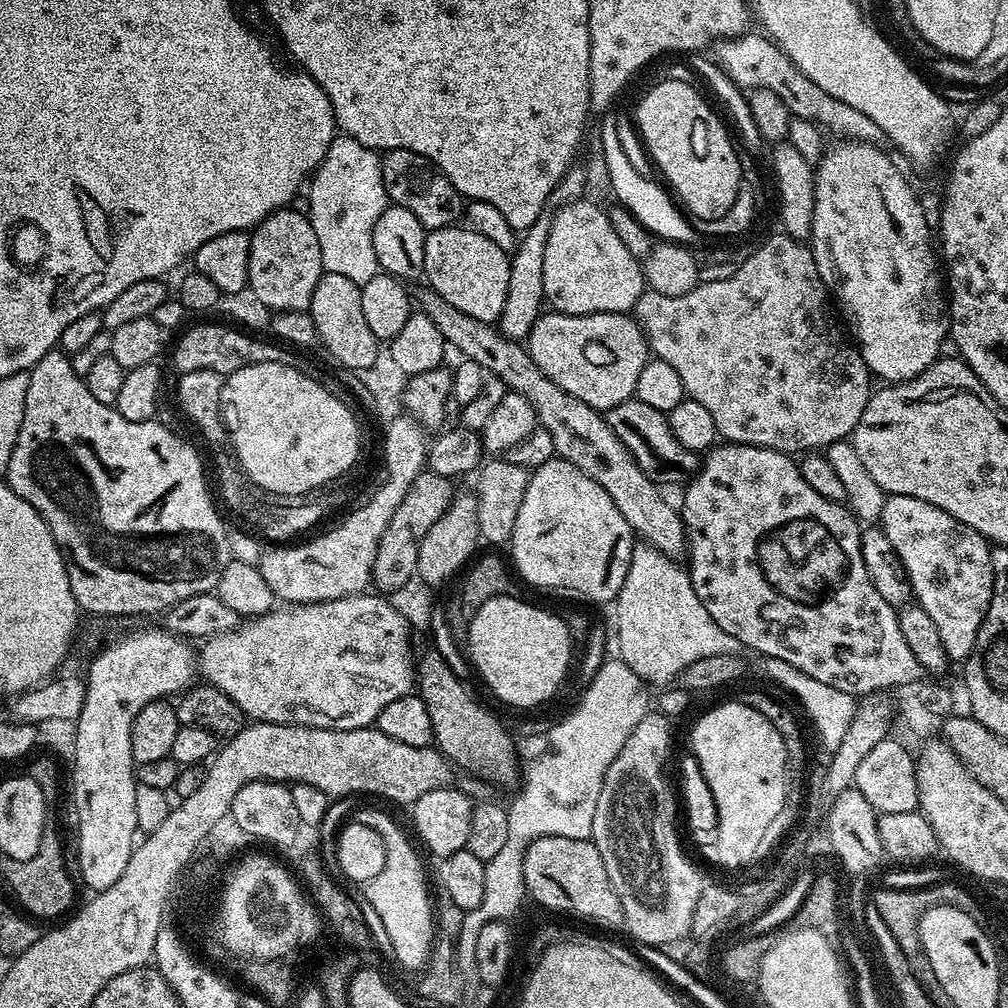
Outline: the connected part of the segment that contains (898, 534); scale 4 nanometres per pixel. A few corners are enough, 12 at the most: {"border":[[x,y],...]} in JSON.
{"border":[[922,498],[878,524],[947,659],[974,650],[992,548]]}

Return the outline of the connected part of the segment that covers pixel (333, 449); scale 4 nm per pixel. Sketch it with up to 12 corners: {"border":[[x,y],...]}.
{"border":[[258,362],[220,395],[251,483],[313,492],[351,473],[357,413],[299,368]]}

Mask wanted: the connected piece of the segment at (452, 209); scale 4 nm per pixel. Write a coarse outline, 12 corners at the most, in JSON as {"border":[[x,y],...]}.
{"border":[[409,148],[380,157],[389,201],[425,230],[451,228],[465,197]]}

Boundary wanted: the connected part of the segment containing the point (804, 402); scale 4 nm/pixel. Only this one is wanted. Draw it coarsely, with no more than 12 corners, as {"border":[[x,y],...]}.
{"border":[[772,244],[682,297],[655,359],[730,444],[808,454],[874,391],[816,304],[772,304]]}

